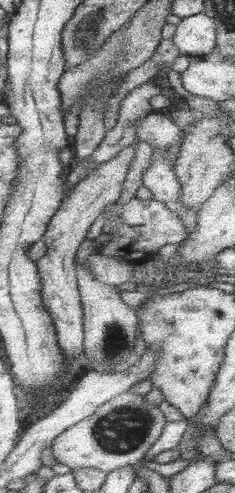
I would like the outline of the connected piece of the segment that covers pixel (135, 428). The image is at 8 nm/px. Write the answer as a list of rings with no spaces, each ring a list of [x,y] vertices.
[[[127,391],[99,407],[93,416],[60,434],[52,444],[51,452],[57,462],[71,470],[93,468],[109,474],[118,468],[137,464],[159,440],[167,421],[157,405],[147,402],[146,395]]]

